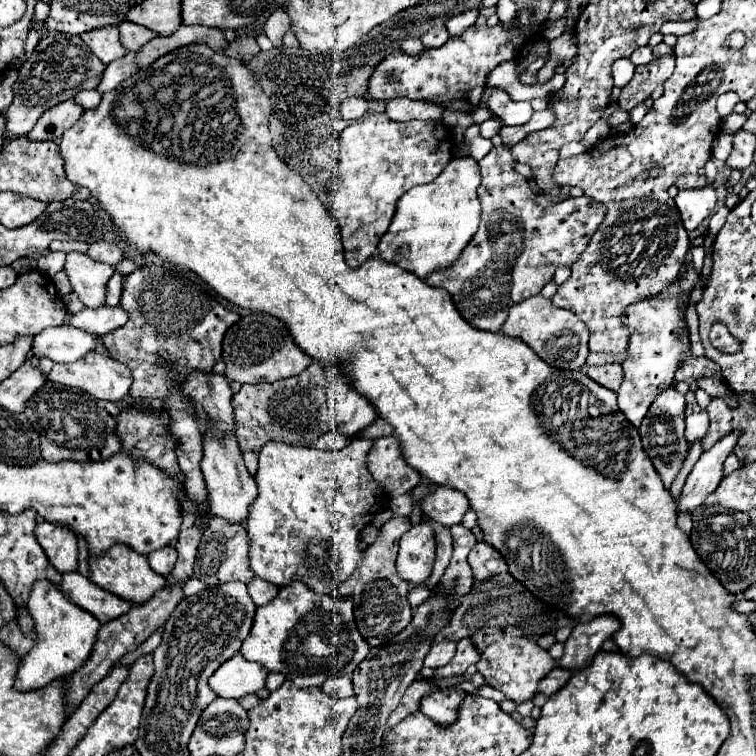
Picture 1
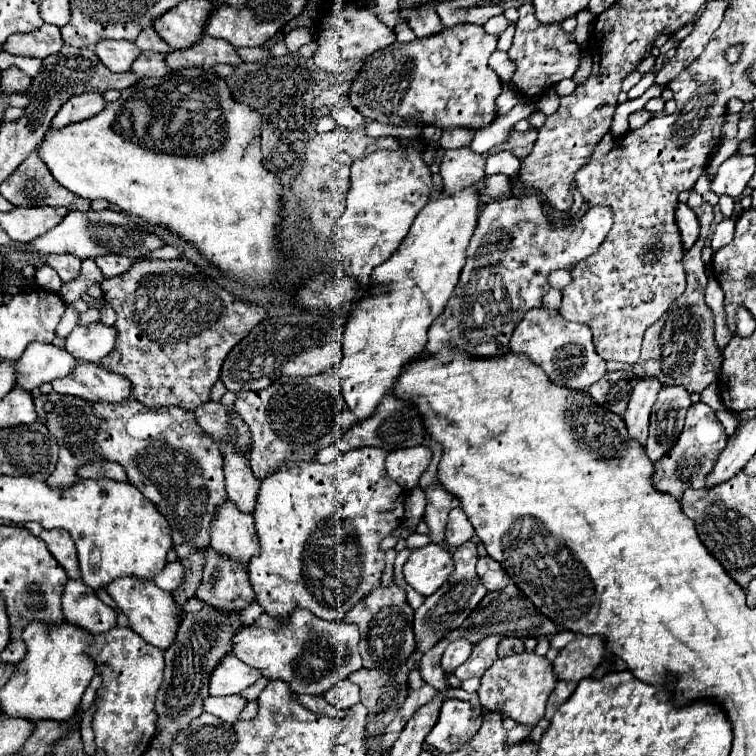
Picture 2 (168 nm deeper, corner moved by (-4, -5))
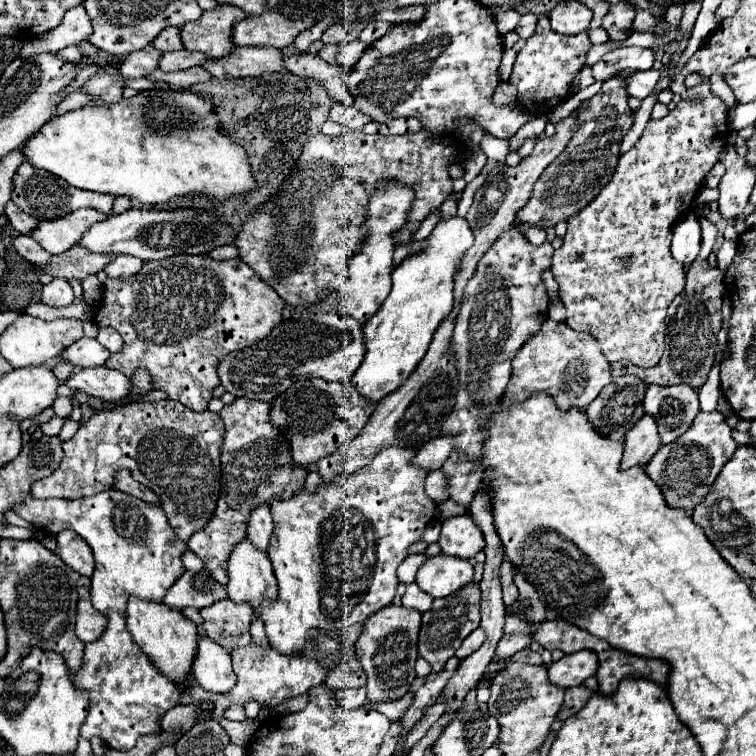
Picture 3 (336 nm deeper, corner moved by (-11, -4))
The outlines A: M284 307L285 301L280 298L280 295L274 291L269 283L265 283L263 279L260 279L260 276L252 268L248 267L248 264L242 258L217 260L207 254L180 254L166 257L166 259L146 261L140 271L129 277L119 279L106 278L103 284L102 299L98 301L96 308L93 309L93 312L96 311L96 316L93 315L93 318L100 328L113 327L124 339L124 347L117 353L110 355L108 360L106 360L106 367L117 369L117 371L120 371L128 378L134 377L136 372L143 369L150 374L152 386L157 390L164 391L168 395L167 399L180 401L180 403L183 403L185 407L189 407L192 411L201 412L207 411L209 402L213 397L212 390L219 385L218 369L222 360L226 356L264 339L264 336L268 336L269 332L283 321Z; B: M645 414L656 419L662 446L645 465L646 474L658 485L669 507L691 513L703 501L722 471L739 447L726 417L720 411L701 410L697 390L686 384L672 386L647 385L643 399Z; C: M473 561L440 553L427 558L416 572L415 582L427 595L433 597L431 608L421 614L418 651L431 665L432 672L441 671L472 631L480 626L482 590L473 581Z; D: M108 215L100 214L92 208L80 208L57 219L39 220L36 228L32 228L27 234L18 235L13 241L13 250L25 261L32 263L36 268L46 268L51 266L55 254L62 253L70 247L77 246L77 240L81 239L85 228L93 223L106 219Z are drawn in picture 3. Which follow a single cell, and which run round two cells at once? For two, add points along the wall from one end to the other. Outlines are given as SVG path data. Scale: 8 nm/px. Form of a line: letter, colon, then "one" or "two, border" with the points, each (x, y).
A: one
B: two, border (700, 409), (691, 425), (679, 437), (666, 445), (662, 445)
C: two, border (472, 581), (465, 583), (446, 596), (433, 598)
D: two, border (26, 234), (35, 239), (53, 255)

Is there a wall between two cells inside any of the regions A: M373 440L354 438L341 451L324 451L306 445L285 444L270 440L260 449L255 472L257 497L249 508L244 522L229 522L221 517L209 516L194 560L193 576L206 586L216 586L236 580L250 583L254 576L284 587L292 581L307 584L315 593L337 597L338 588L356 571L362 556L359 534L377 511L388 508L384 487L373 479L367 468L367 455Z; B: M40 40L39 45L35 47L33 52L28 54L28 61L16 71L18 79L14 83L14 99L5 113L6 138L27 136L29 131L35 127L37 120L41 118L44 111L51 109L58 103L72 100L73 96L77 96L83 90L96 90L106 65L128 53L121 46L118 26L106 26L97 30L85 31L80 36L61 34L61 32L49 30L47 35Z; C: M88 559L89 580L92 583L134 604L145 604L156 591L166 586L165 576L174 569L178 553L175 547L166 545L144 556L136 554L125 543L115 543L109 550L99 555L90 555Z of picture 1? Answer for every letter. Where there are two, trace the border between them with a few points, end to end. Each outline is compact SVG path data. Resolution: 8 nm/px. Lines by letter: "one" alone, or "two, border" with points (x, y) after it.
A: two, border (245, 521), (245, 529), (250, 539), (249, 566), (254, 575)
B: two, border (80, 35), (80, 38), (88, 48), (105, 65)
C: two, border (146, 556), (148, 564), (164, 577)

